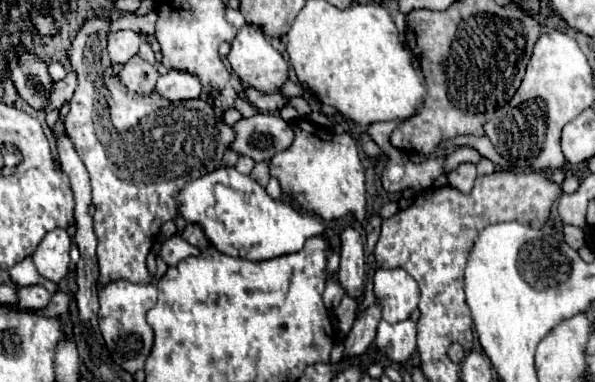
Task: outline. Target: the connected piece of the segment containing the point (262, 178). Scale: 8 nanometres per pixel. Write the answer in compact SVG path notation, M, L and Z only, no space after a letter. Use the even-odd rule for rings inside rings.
M256 163L256 165L254 165L254 169L252 169L252 173L250 173L250 177L252 177L252 179L256 179L262 187L266 187L266 185L268 185L268 179L270 179L268 165L266 165L266 163Z

